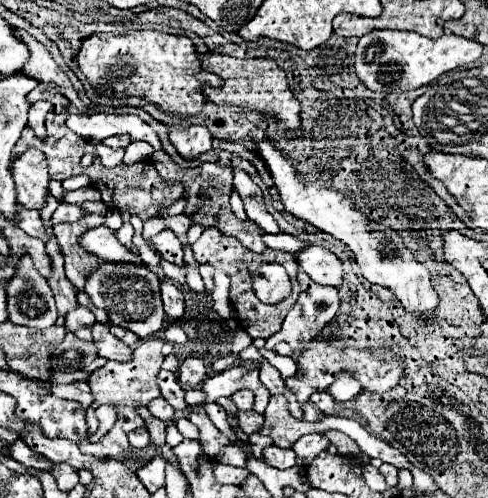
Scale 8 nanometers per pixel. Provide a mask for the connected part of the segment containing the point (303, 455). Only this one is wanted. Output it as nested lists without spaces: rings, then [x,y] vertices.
[[[313,433],[313,435],[303,435],[299,441],[295,441],[293,449],[297,453],[297,465],[299,467],[309,467],[313,457],[317,457],[317,453],[325,451],[329,445],[329,439],[321,433]]]

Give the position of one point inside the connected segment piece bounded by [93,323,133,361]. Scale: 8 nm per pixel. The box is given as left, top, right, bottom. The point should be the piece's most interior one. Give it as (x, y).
(110, 347)

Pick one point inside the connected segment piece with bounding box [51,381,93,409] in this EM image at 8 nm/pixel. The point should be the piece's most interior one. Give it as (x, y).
(79, 391)

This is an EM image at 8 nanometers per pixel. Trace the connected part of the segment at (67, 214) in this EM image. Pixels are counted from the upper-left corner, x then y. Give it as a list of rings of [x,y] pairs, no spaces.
[[[61,201],[61,203],[59,203],[59,207],[57,207],[57,211],[53,213],[51,221],[53,221],[53,225],[55,225],[55,223],[61,223],[61,221],[73,223],[73,221],[81,219],[83,215],[85,215],[85,209],[81,209],[79,205],[71,205],[71,203]]]

